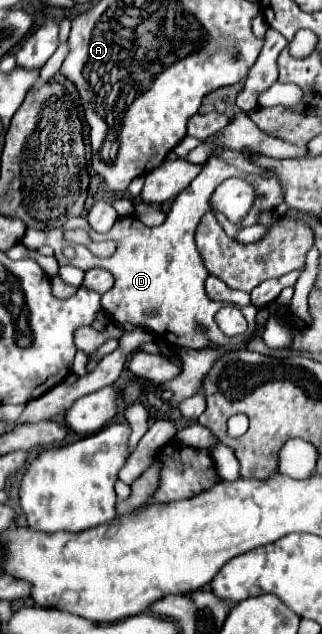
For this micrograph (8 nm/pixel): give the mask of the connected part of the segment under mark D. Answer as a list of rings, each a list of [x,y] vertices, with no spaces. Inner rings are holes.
[[[216,150],[202,166],[200,174],[188,184],[186,190],[182,190],[182,194],[174,200],[174,206],[168,214],[168,218],[164,220],[164,224],[160,226],[144,226],[144,224],[134,215],[120,216],[116,220],[110,232],[106,234],[98,234],[90,228],[86,216],[78,216],[78,218],[70,218],[62,228],[58,230],[28,230],[22,244],[28,248],[40,248],[40,238],[50,240],[50,246],[54,248],[54,256],[58,260],[60,266],[64,264],[72,264],[76,268],[82,270],[90,270],[90,268],[104,268],[114,272],[116,284],[110,292],[102,294],[102,308],[104,312],[118,324],[130,324],[130,326],[138,326],[138,328],[146,328],[150,332],[154,332],[158,338],[162,338],[166,344],[178,348],[178,346],[186,346],[186,348],[206,348],[208,344],[228,344],[232,342],[232,338],[224,336],[224,332],[218,328],[214,316],[216,312],[226,306],[226,302],[214,302],[206,296],[204,292],[204,282],[210,276],[202,256],[196,248],[194,242],[194,234],[198,228],[198,222],[202,220],[202,216],[206,212],[212,212],[210,206],[210,196],[214,194],[216,186],[222,184],[226,178],[244,178],[250,184],[254,184],[256,188],[256,200],[254,206],[250,210],[250,214],[244,218],[244,224],[232,224],[224,214],[214,212],[214,216],[218,218],[218,222],[222,224],[224,232],[238,240],[238,232],[246,226],[254,226],[258,224],[258,218],[262,212],[270,210],[274,212],[274,208],[284,202],[284,188],[278,180],[278,176],[274,176],[268,170],[258,168],[256,164],[250,162],[252,152],[248,150]],[[70,228],[84,228],[88,230],[92,240],[116,240],[118,242],[118,250],[107,258],[99,258],[94,256],[86,246],[80,244],[68,244],[74,246],[76,256],[72,260],[68,260],[62,250],[66,248],[64,242],[64,232]],[[146,312],[154,312],[154,316],[146,316]]]

